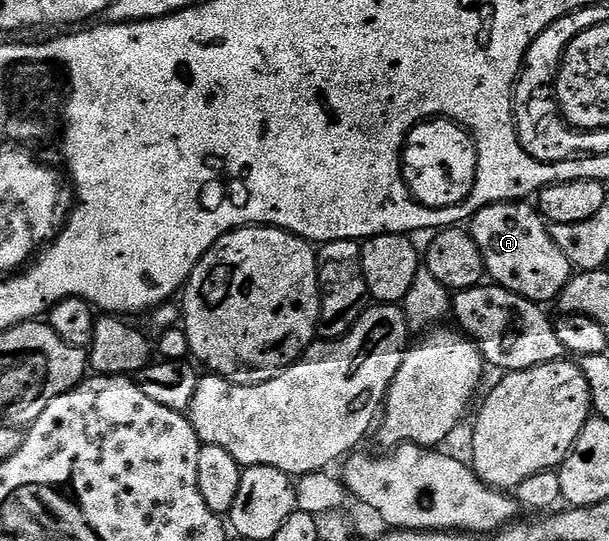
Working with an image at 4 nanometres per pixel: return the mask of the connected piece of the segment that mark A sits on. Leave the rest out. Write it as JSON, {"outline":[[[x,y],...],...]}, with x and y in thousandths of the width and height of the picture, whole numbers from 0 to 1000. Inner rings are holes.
{"outline":[[[836,373],[833,377],[806,377],[785,388],[772,409],[772,427],[785,462],[795,479],[795,492],[803,512],[816,527],[842,538],[860,553],[874,555],[888,566],[898,564],[898,555],[911,556],[934,518],[943,508],[939,486],[916,462],[910,440],[903,440],[900,414],[885,390],[867,373]]]}

